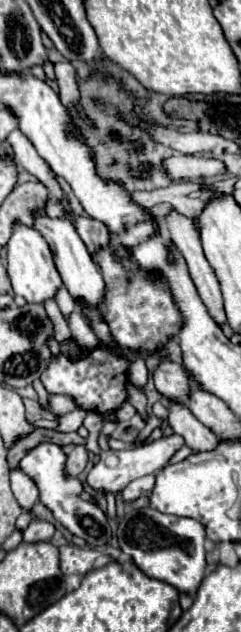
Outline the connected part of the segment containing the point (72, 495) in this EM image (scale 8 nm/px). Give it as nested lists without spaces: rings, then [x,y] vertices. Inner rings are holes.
[[[42,441],[34,449],[30,449],[22,459],[20,459],[20,471],[26,473],[38,487],[40,501],[52,511],[54,519],[66,527],[72,535],[82,537],[90,547],[100,547],[102,543],[110,541],[110,525],[102,509],[96,505],[84,501],[80,493],[84,491],[84,483],[78,477],[70,477],[66,473],[66,453],[62,451],[60,445]]]

